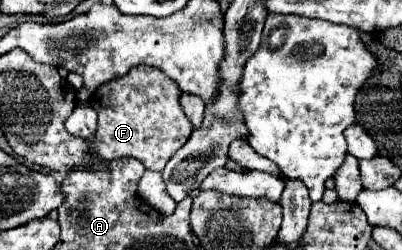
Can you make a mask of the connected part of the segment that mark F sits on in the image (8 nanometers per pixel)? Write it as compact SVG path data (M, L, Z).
M134 66L128 74L102 84L90 98L98 112L94 152L106 160L132 156L144 162L146 170L164 170L166 162L192 134L192 124L180 108L180 94L176 82L152 66Z

